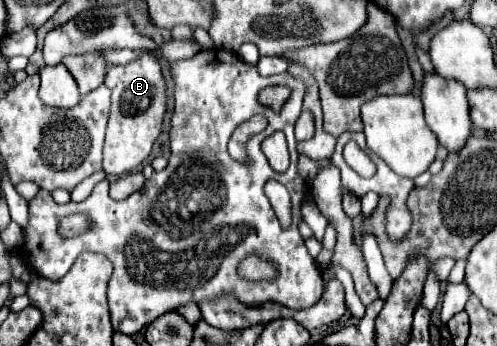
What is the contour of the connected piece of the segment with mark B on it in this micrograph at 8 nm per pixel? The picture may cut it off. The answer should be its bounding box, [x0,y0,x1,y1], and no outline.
[103,52,167,178]

